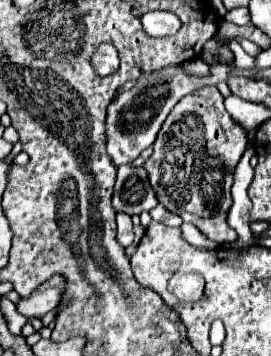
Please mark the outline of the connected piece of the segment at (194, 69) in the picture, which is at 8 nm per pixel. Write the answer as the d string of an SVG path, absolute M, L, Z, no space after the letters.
M198 57L198 59L192 59L188 63L184 63L184 69L188 71L188 75L208 75L208 65Z

